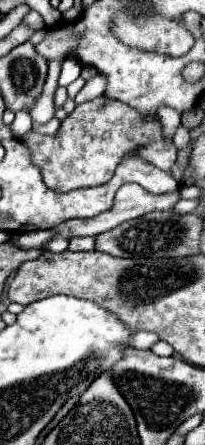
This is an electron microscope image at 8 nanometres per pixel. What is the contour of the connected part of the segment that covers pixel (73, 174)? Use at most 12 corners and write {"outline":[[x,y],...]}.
{"outline":[[97,97],[21,141],[53,191],[103,185],[129,153],[169,171],[157,117]]}

